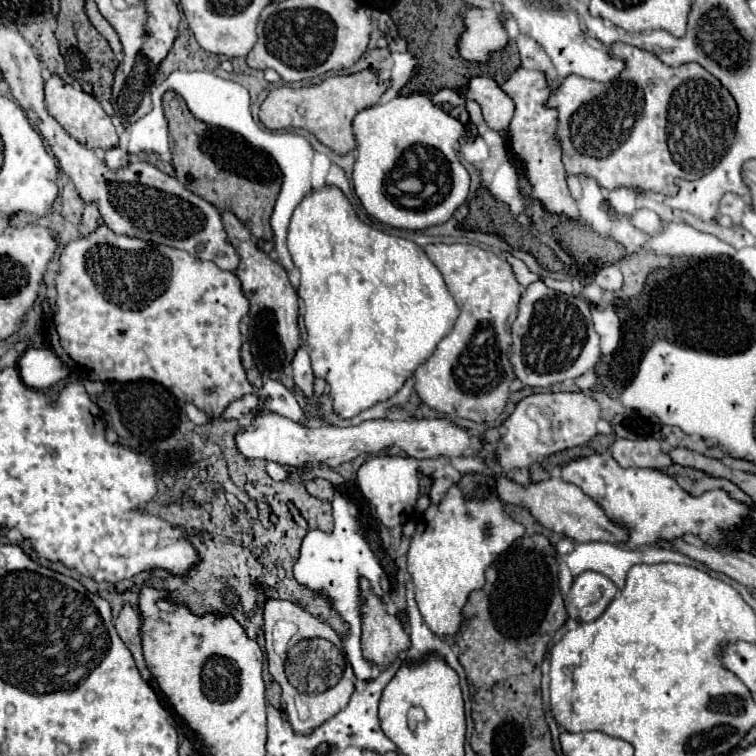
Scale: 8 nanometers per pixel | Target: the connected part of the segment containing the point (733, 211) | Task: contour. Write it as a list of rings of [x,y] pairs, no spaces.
[[[724,194],[724,198],[720,200],[720,206],[718,210],[726,216],[730,216],[730,220],[734,224],[738,224],[742,220],[742,214],[744,214],[744,208],[746,204],[740,200],[740,196],[734,196],[734,194]]]

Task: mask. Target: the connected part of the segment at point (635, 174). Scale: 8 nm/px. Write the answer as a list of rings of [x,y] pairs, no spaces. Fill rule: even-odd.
[[[612,44],[610,54],[624,58],[624,70],[610,82],[598,84],[580,76],[566,76],[562,84],[552,90],[546,100],[546,108],[558,110],[556,142],[562,148],[562,162],[568,176],[590,176],[598,186],[630,188],[642,192],[662,192],[666,196],[676,194],[676,178],[698,180],[708,174],[730,150],[734,138],[734,126],[738,120],[738,108],[730,92],[706,72],[700,64],[682,64],[670,68],[662,64],[652,52],[640,50],[630,44]]]

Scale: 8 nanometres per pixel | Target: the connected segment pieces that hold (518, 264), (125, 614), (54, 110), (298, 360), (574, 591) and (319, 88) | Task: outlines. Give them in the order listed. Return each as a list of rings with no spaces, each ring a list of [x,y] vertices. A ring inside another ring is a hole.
[[[504,252],[504,256],[512,267],[517,281],[524,287],[540,279],[539,276],[530,272],[527,266],[520,259],[516,258],[509,252]]]
[[[126,604],[126,608],[122,608],[122,612],[120,612],[120,616],[116,618],[116,630],[118,630],[118,636],[122,638],[122,642],[128,646],[128,650],[132,652],[132,656],[134,656],[134,660],[136,660],[136,666],[138,666],[138,670],[140,670],[140,674],[142,674],[142,678],[144,680],[150,680],[152,676],[150,676],[150,672],[148,672],[148,668],[146,668],[146,664],[144,664],[144,656],[142,656],[142,636],[140,636],[140,616],[138,616],[138,612],[134,612],[128,604]]]
[[[52,76],[46,82],[46,110],[50,116],[54,116],[58,120],[58,124],[80,144],[84,144],[86,148],[102,148],[102,150],[110,150],[118,146],[118,132],[112,124],[112,118],[104,112],[104,108],[100,106],[100,102],[82,92],[80,88],[74,88],[70,84],[64,84],[58,76]]]
[[[300,346],[292,358],[292,378],[294,384],[306,394],[306,398],[312,398],[312,382],[314,382],[314,374],[312,374],[312,366],[310,366],[310,354],[306,350],[306,346]]]
[[[582,572],[566,596],[566,612],[576,622],[596,620],[614,596],[616,586],[612,580],[598,572]]]
[[[362,70],[350,76],[332,76],[322,84],[306,86],[306,88],[274,88],[260,106],[258,118],[268,130],[286,130],[286,128],[304,128],[318,138],[326,148],[334,154],[348,154],[356,148],[352,134],[352,120],[360,110],[366,110],[378,104],[380,96],[388,88],[386,84],[378,84],[378,74],[372,70]]]

